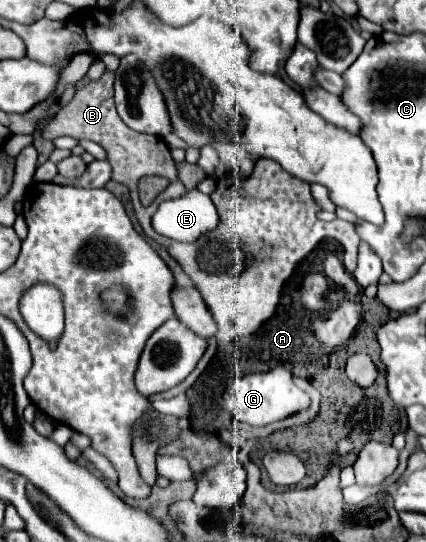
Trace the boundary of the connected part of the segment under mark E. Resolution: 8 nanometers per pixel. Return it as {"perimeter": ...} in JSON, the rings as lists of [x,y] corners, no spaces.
{"perimeter":[[[194,188],[176,200],[162,202],[152,224],[166,238],[190,242],[214,230],[218,226],[218,214],[210,196]]]}

